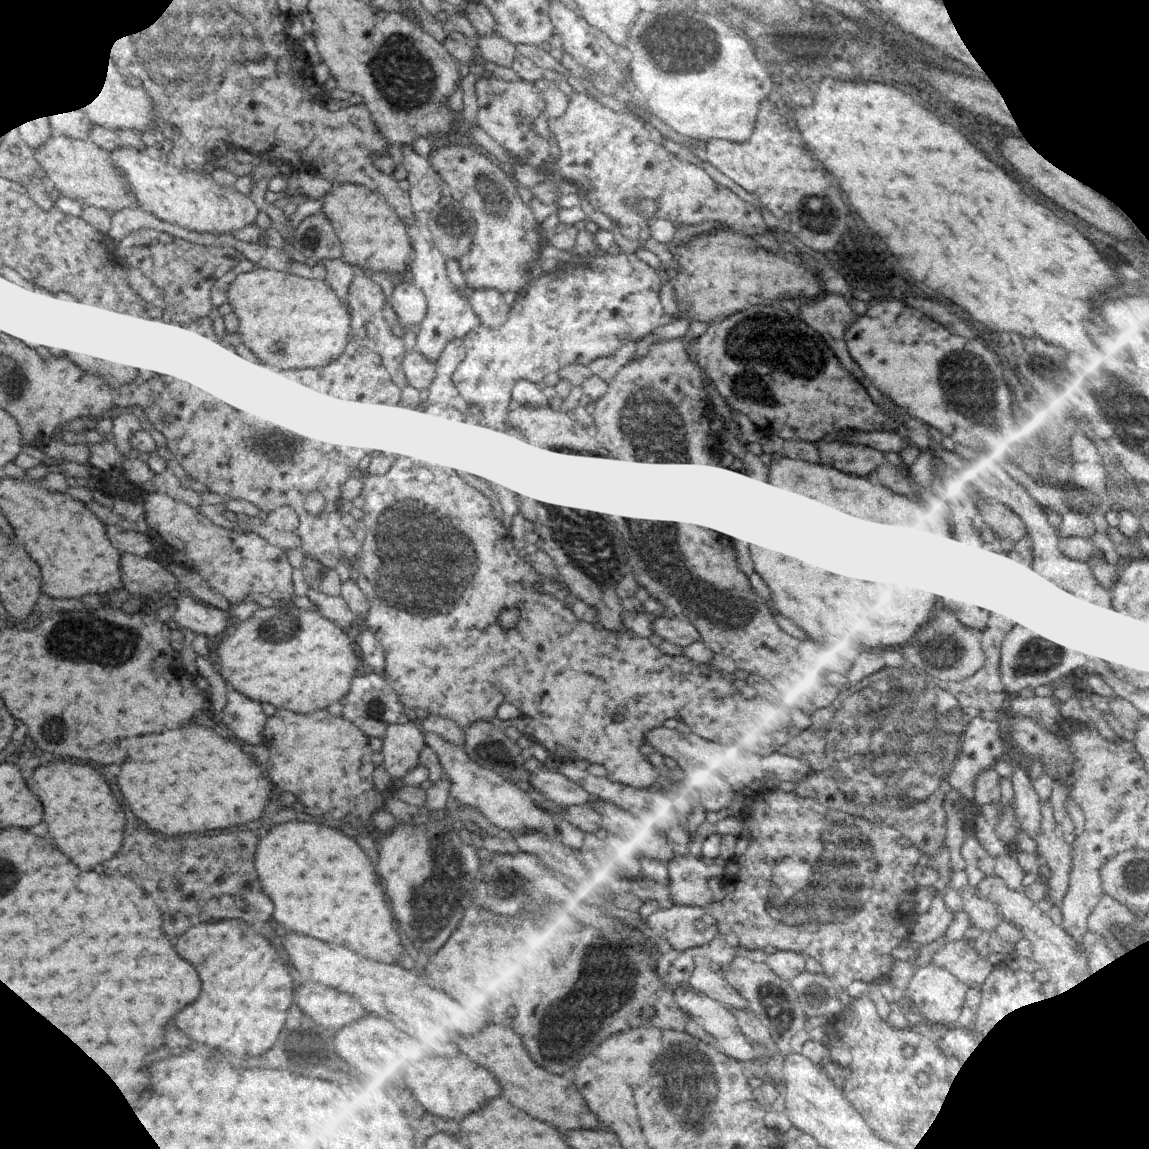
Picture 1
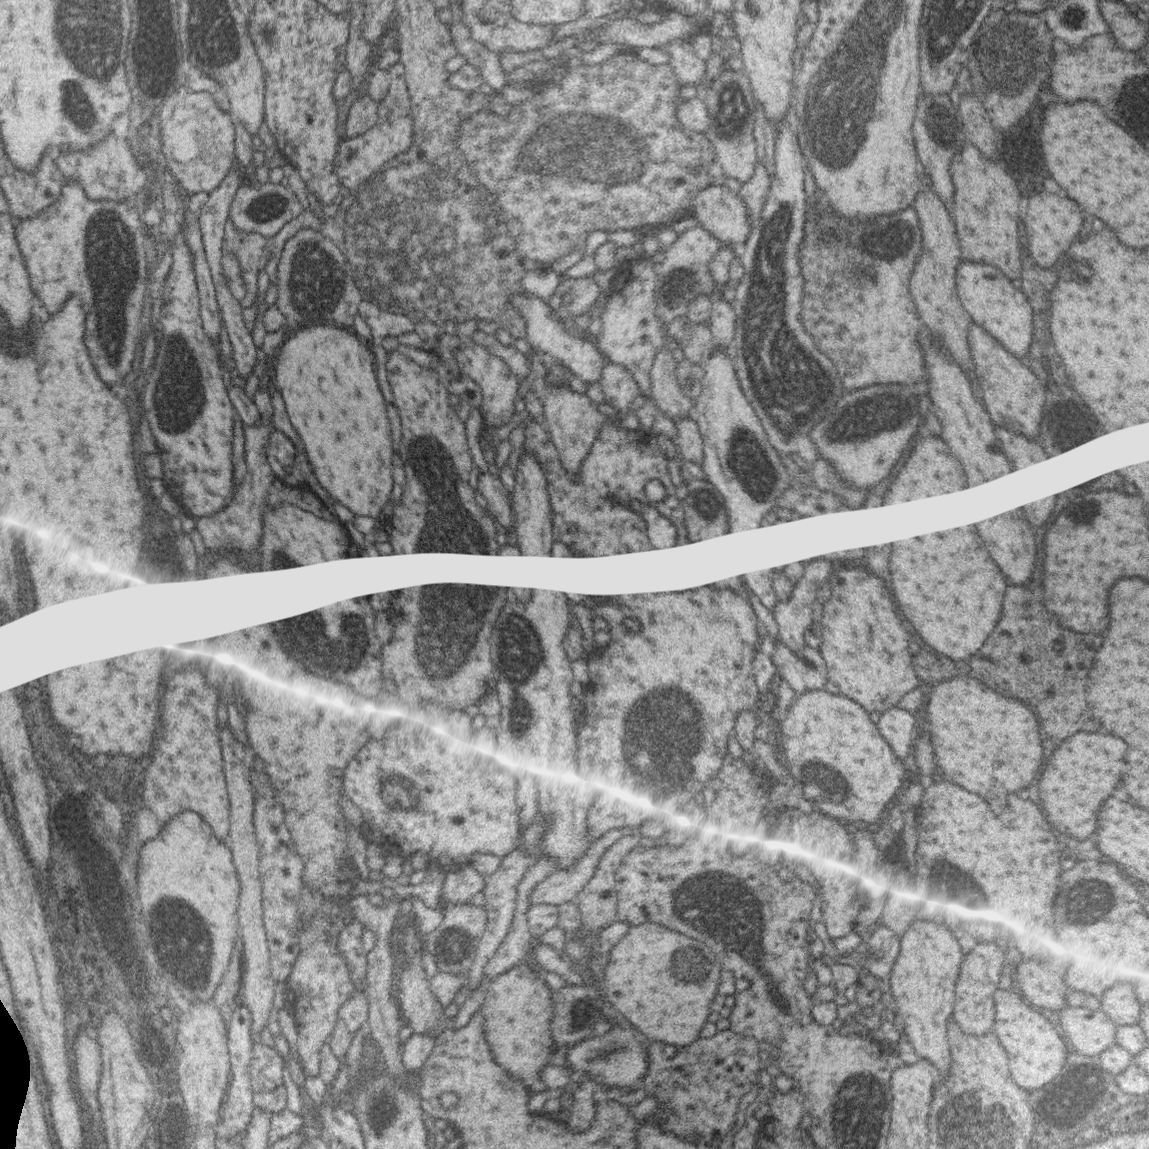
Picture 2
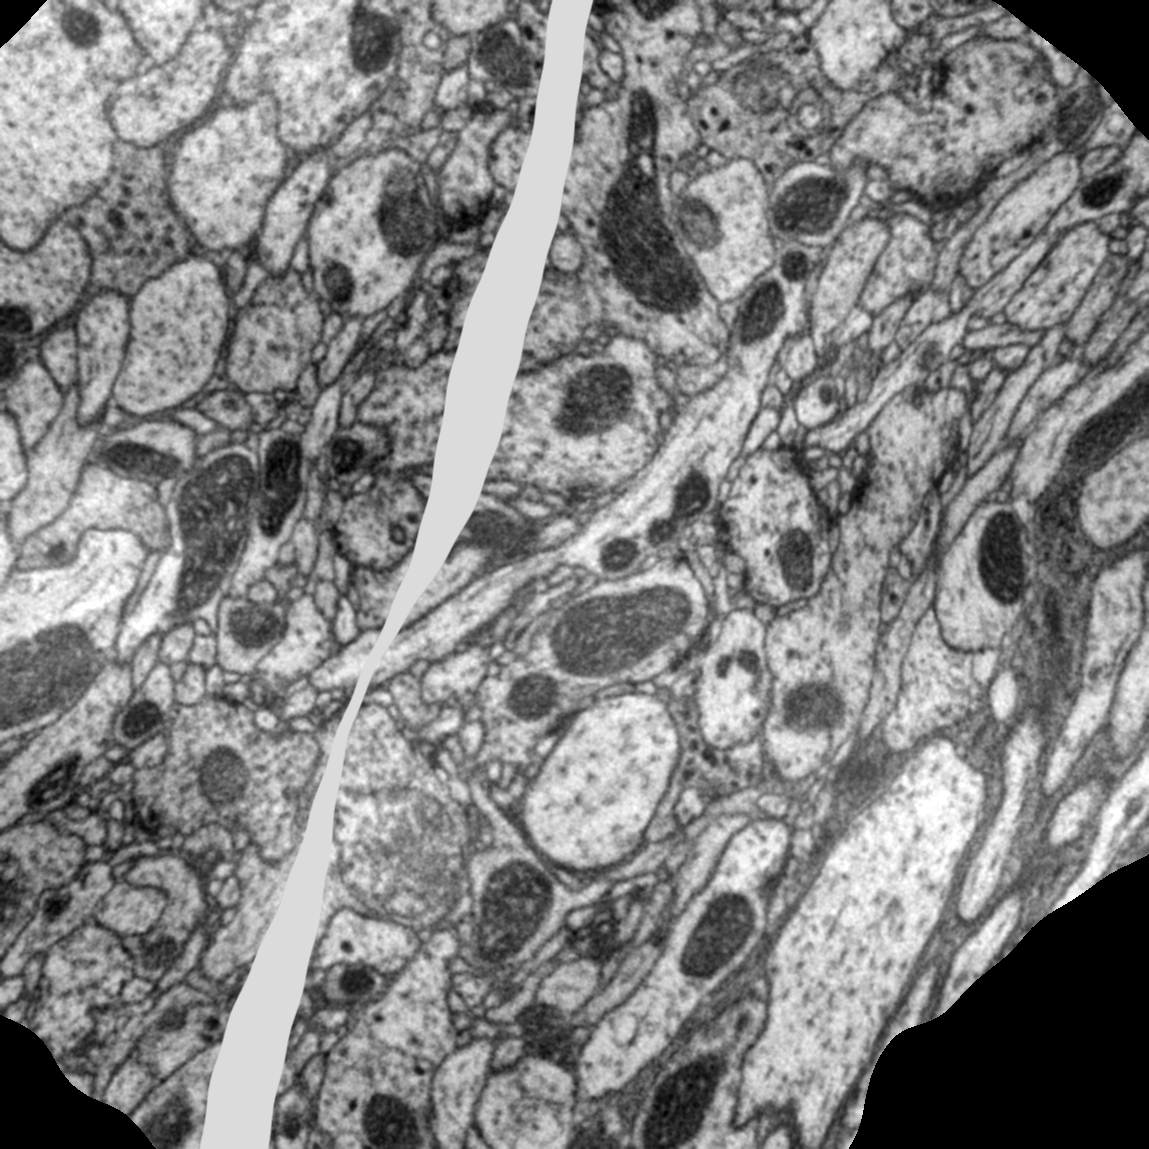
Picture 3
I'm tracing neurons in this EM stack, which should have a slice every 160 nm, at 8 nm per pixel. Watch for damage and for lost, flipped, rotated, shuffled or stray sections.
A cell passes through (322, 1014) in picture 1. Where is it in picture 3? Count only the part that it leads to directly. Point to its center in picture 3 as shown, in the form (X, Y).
(58, 356)

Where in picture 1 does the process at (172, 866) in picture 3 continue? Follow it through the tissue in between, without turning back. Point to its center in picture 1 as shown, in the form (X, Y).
(959, 958)

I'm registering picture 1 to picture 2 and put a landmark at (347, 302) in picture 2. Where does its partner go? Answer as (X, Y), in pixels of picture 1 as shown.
(900, 654)

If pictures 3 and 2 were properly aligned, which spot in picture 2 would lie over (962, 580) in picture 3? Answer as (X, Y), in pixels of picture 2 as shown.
(213, 902)

